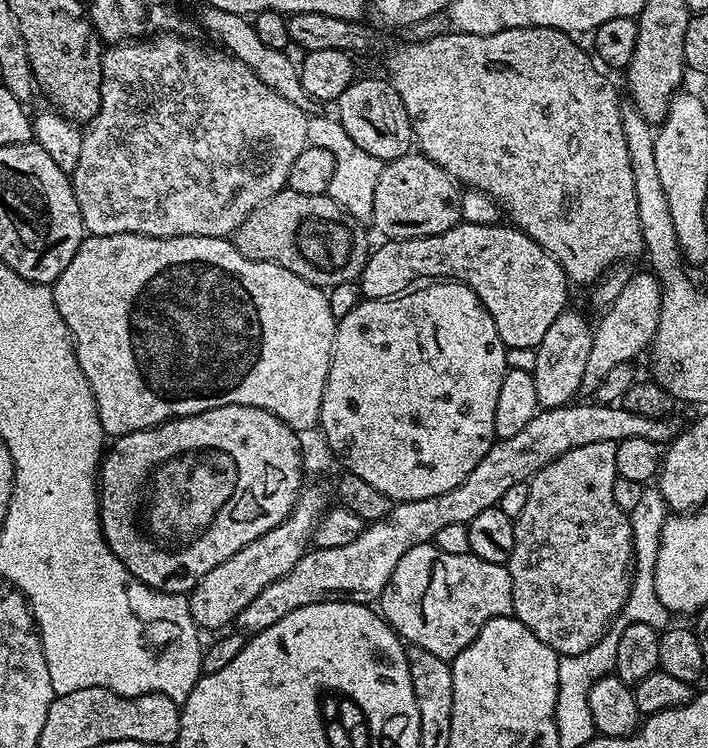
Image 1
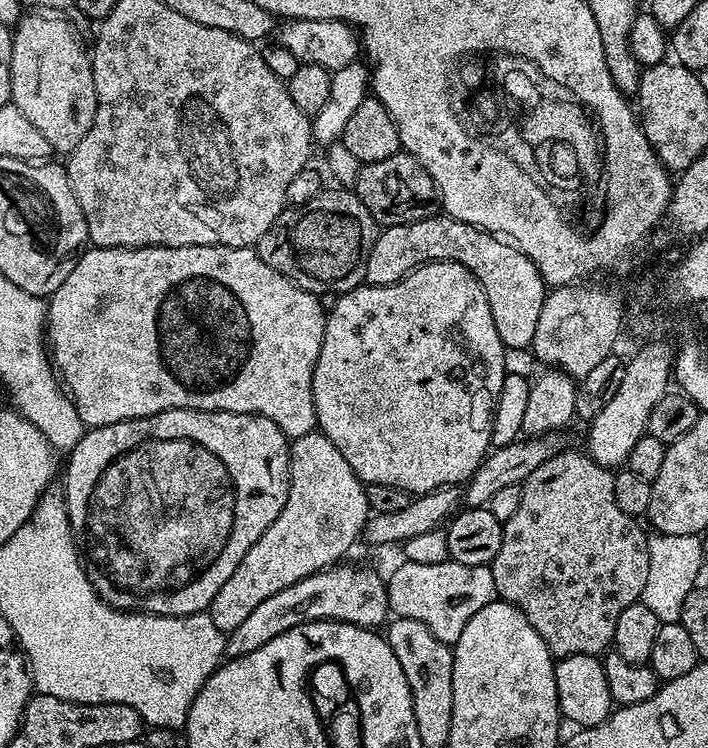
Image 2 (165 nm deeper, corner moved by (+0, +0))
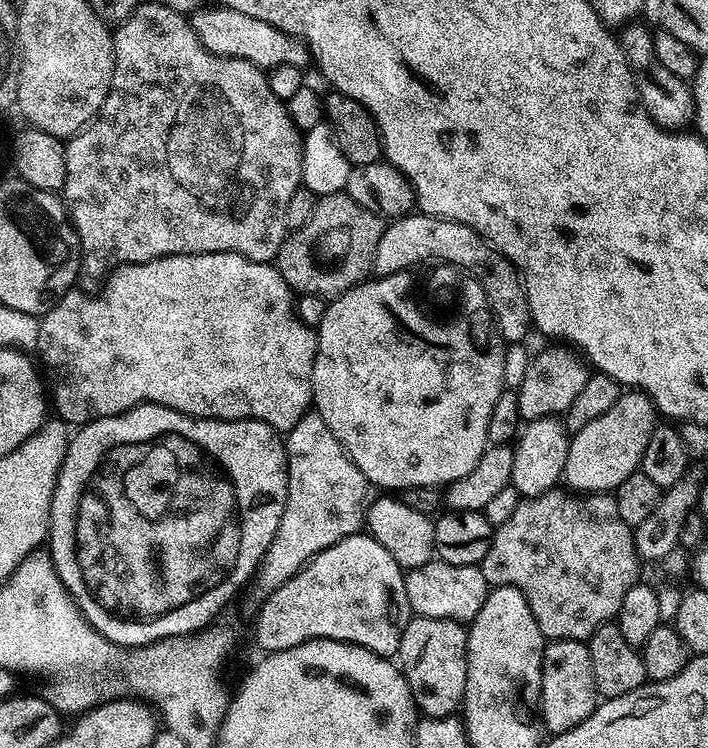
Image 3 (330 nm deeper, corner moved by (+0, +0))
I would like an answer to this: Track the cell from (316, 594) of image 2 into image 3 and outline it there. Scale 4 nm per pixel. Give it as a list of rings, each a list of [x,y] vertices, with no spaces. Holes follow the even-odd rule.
[[[371,534],[347,536],[344,540],[339,540],[334,546],[319,552],[316,557],[308,561],[305,567],[301,568],[298,574],[294,574],[285,584],[278,586],[278,590],[274,590],[274,594],[265,598],[260,611],[254,616],[254,620],[256,620],[256,644],[261,648],[261,653],[267,654],[278,650],[290,650],[290,646],[298,646],[307,640],[345,640],[348,644],[357,644],[379,656],[395,657],[399,653],[402,634],[410,619],[406,586],[404,585],[405,575],[405,569],[401,568],[398,562],[394,562],[394,558],[390,558],[390,550],[386,550],[386,546],[378,543]]]

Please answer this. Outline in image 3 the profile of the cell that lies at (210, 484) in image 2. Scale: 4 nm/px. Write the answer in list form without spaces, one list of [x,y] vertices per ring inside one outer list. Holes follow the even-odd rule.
[[[139,404],[136,408],[130,409],[129,412],[123,412],[117,416],[103,416],[101,420],[90,420],[87,424],[79,425],[79,427],[71,433],[68,441],[68,449],[66,450],[64,461],[60,467],[60,473],[56,479],[56,489],[54,490],[54,498],[52,499],[46,544],[50,549],[52,561],[56,566],[56,573],[62,583],[68,587],[68,592],[72,595],[72,599],[79,603],[81,612],[83,612],[89,620],[96,622],[99,621],[100,608],[105,608],[105,610],[108,611],[108,617],[105,618],[104,624],[102,623],[102,628],[108,640],[121,646],[135,647],[142,644],[150,644],[154,640],[164,640],[167,636],[186,636],[189,632],[198,632],[201,628],[209,627],[209,625],[215,621],[212,619],[223,610],[224,603],[226,603],[236,591],[239,593],[241,589],[251,581],[254,573],[259,569],[260,562],[263,560],[266,550],[272,545],[272,539],[278,530],[278,522],[282,522],[282,514],[284,513],[287,497],[288,454],[286,444],[282,439],[281,433],[271,428],[266,422],[262,422],[261,420],[202,420],[194,416],[188,416],[185,412],[167,408],[161,404]]]

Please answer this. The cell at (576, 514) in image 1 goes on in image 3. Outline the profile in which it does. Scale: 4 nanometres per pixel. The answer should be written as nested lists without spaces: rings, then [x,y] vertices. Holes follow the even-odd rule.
[[[557,486],[540,496],[521,499],[518,510],[506,522],[502,522],[492,533],[492,549],[486,554],[486,558],[481,560],[478,567],[486,582],[490,586],[497,588],[516,588],[526,598],[530,610],[534,614],[534,622],[538,622],[538,630],[544,635],[545,641],[553,640],[583,640],[585,642],[592,639],[592,635],[606,623],[615,621],[616,615],[620,612],[622,598],[626,598],[626,590],[630,590],[641,579],[640,567],[642,561],[640,555],[636,553],[636,537],[634,529],[618,514],[615,495],[612,494],[577,494],[572,490],[565,490]]]

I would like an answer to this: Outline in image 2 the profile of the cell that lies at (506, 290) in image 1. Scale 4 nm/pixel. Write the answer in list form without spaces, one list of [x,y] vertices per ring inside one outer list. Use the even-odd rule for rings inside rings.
[[[437,214],[409,224],[387,225],[377,235],[374,250],[366,258],[365,281],[368,284],[396,284],[421,264],[449,260],[466,266],[482,286],[498,338],[505,348],[527,348],[534,338],[546,285],[538,266],[515,244],[491,232],[483,232],[473,224],[456,220],[447,214]]]

